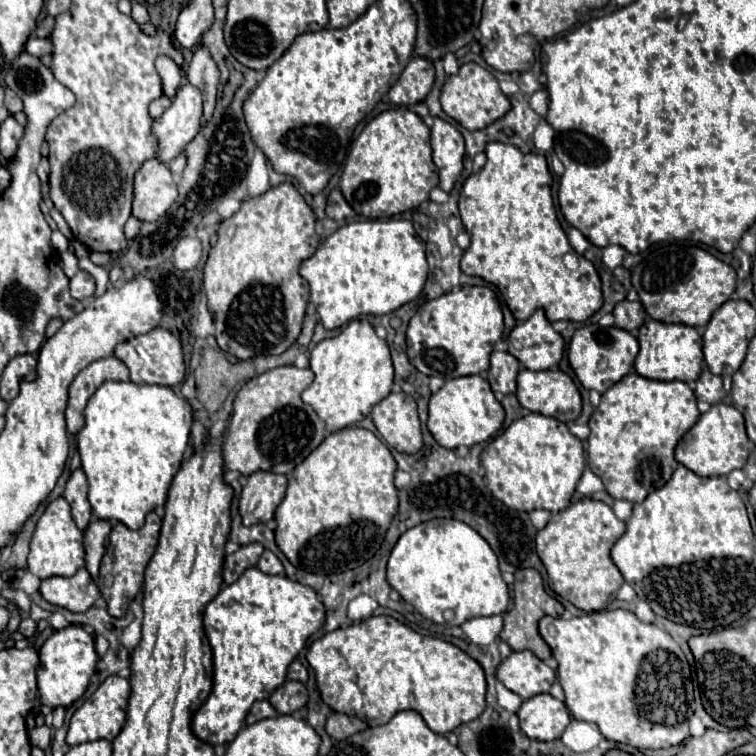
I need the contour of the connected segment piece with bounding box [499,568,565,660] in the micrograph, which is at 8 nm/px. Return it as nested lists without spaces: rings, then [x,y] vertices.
[[[523,568],[523,570],[515,572],[513,600],[515,600],[515,608],[509,610],[509,612],[505,612],[505,626],[503,626],[503,630],[499,634],[501,640],[505,640],[513,650],[531,650],[541,660],[551,658],[551,648],[541,638],[541,634],[537,630],[537,624],[547,614],[563,614],[565,612],[563,604],[557,598],[553,598],[553,596],[549,596],[545,592],[541,574],[537,570],[533,570],[533,568]]]

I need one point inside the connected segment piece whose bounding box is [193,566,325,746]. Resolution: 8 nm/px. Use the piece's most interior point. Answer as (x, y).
(257, 625)

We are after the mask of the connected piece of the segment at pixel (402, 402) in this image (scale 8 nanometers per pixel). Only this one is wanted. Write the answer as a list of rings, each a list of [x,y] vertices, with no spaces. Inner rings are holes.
[[[391,392],[373,406],[371,418],[385,442],[403,454],[417,454],[423,446],[415,400],[405,392]]]

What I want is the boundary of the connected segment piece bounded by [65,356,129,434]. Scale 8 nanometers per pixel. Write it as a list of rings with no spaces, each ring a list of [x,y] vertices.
[[[115,356],[95,360],[75,376],[75,380],[69,386],[69,404],[65,410],[67,430],[71,434],[77,434],[83,428],[83,410],[87,402],[107,380],[129,380],[127,366]]]

